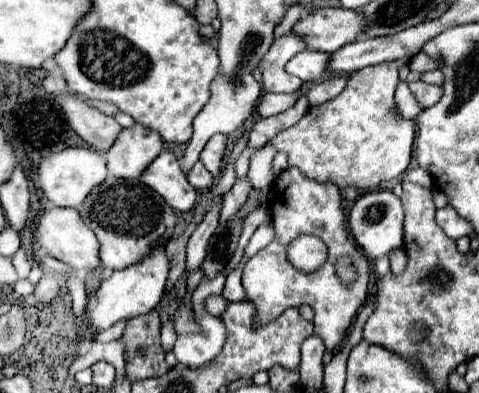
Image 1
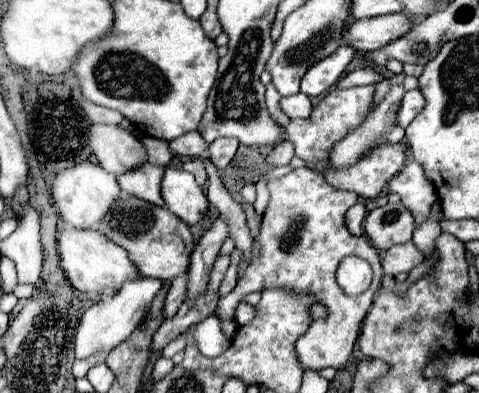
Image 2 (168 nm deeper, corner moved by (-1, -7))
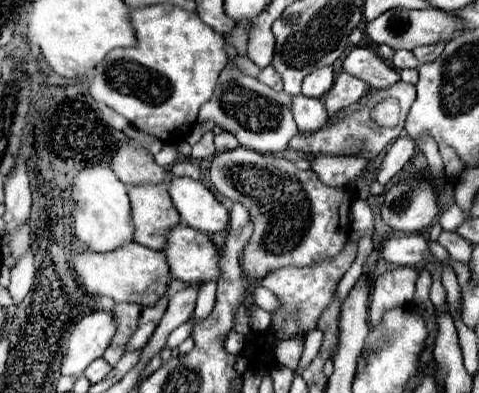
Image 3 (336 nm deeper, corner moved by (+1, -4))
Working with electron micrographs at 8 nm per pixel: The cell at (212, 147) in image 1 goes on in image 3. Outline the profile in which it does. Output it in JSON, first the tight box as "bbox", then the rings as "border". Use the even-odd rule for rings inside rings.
{"bbox":[215,131,239,151],"border":[[[221,131],[215,135],[215,149],[217,151],[229,151],[229,149],[235,149],[239,143],[237,139],[233,137],[233,133],[227,133],[227,131]]]}

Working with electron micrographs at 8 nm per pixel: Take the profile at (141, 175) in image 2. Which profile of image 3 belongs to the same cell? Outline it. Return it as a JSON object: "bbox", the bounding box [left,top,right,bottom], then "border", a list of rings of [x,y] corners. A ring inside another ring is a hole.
{"bbox":[129,185,179,249],"border":[[[133,185],[129,187],[133,209],[135,241],[149,249],[165,249],[167,231],[179,225],[179,213],[173,209],[165,185]]]}

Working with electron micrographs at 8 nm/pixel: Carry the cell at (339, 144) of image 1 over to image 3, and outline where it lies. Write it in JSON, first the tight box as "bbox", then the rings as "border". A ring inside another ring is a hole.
{"bbox":[325,71,367,115],"border":[[[339,71],[337,77],[335,77],[333,87],[329,89],[329,93],[325,97],[325,107],[327,107],[329,115],[337,113],[339,109],[343,109],[347,105],[357,103],[365,95],[365,89],[367,89],[365,81],[353,77],[345,71]]]}

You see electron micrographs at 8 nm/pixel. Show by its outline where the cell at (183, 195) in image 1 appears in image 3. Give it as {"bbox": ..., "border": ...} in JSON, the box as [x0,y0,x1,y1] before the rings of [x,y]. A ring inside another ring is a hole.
{"bbox":[169,177,227,233],"border":[[[175,177],[171,181],[169,195],[185,225],[203,233],[221,233],[227,229],[227,209],[201,181],[193,181],[189,177]]]}

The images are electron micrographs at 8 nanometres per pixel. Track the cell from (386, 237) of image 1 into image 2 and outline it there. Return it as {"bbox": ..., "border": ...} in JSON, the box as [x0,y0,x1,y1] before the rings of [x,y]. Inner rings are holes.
{"bbox":[365,204,415,252],"border":[[[387,204],[381,208],[375,208],[365,218],[365,236],[369,242],[385,252],[395,244],[407,244],[413,236],[415,222],[413,216],[405,210],[403,204]]]}

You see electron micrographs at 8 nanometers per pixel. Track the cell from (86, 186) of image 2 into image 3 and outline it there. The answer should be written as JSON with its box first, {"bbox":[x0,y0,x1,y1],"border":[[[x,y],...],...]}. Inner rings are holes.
{"bbox":[73,167,133,253],"border":[[[87,167],[75,177],[73,185],[73,217],[75,231],[79,241],[95,253],[109,253],[121,249],[133,241],[133,223],[131,223],[131,205],[127,197],[127,187],[115,177],[107,167]]]}

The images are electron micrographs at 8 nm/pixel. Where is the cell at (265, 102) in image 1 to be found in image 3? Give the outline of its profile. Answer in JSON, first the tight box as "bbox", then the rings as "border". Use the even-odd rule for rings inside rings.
{"bbox":[293,95,329,133],"border":[[[305,95],[293,97],[293,115],[301,133],[317,131],[327,125],[329,115],[325,113],[325,105],[319,99],[309,99]]]}

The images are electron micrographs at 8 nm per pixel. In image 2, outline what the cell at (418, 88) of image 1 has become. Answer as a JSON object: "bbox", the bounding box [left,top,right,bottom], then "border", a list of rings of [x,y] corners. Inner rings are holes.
{"bbox":[399,90,425,128],"border":[[[419,90],[407,92],[401,102],[401,110],[399,110],[399,126],[405,128],[423,110],[423,104],[425,104],[425,100]]]}

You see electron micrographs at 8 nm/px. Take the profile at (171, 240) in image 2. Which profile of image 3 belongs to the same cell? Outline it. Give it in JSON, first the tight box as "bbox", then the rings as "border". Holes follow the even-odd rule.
{"bbox":[163,225,219,283],"border":[[[177,225],[167,235],[167,249],[163,251],[175,279],[185,283],[209,283],[219,279],[219,255],[215,243],[201,231]]]}

